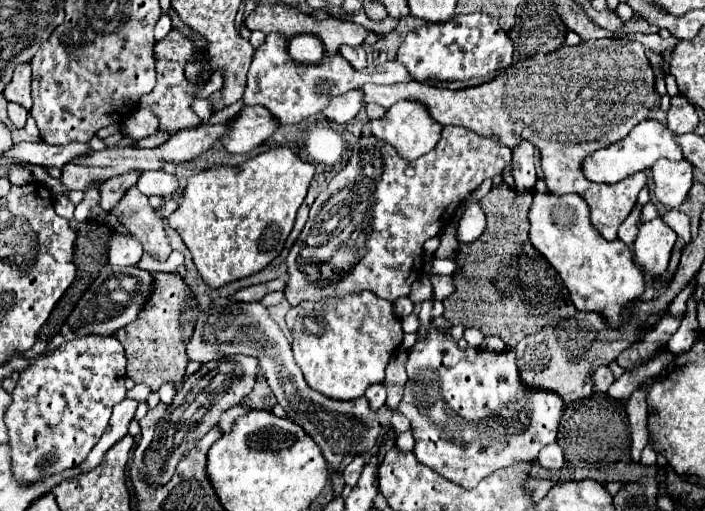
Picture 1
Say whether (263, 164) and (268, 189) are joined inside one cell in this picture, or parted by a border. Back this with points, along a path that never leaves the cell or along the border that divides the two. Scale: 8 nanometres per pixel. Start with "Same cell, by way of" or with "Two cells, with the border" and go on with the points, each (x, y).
Same cell, by way of (267, 177)

